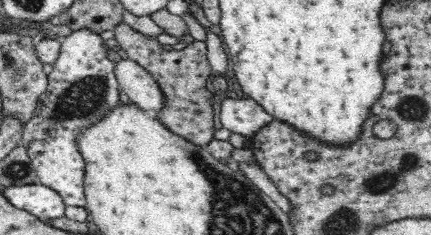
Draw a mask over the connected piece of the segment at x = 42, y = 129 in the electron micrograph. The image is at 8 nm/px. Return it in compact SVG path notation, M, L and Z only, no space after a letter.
M93 29L73 30L68 37L60 39L59 42L59 55L51 64L53 70L48 75L47 89L39 95L39 99L35 103L36 109L33 117L27 121L22 129L20 144L26 148L39 183L57 191L67 206L85 207L85 162L83 162L81 154L76 148L74 139L81 128L101 119L119 101L117 88L120 85L114 74L115 64L107 56L108 46L105 45L105 40Z

